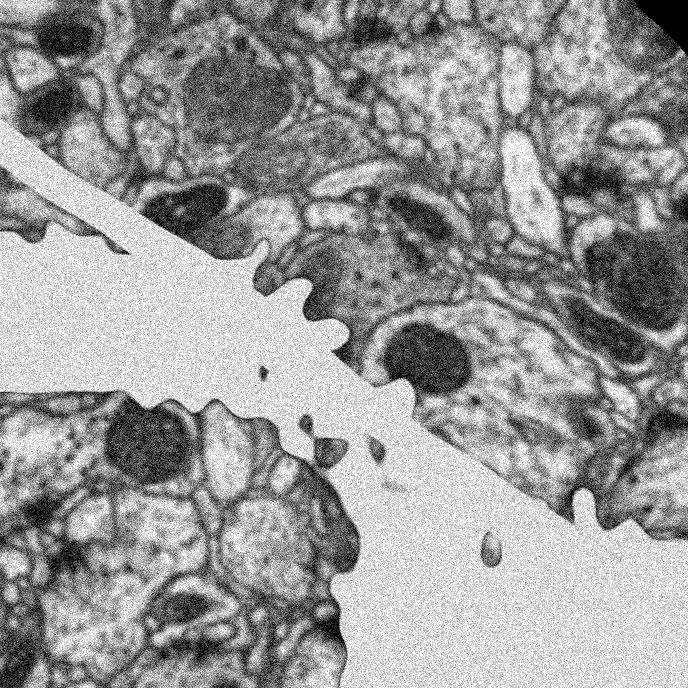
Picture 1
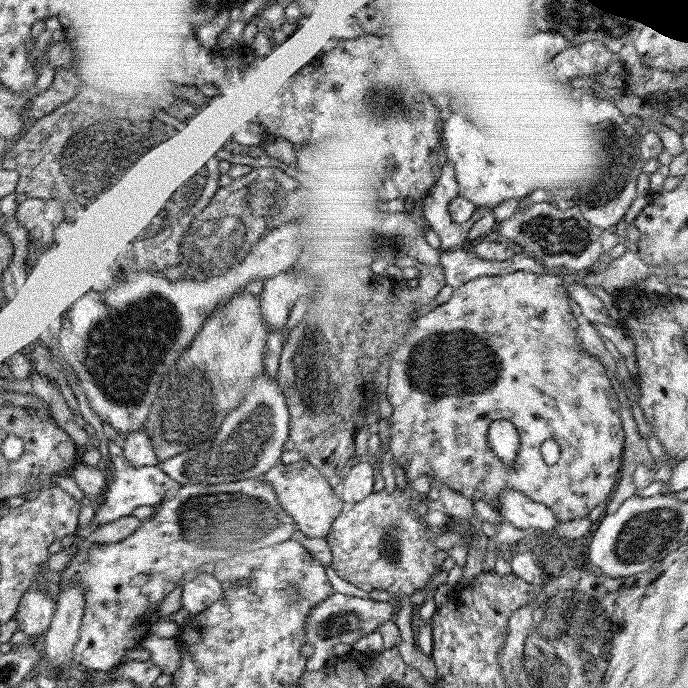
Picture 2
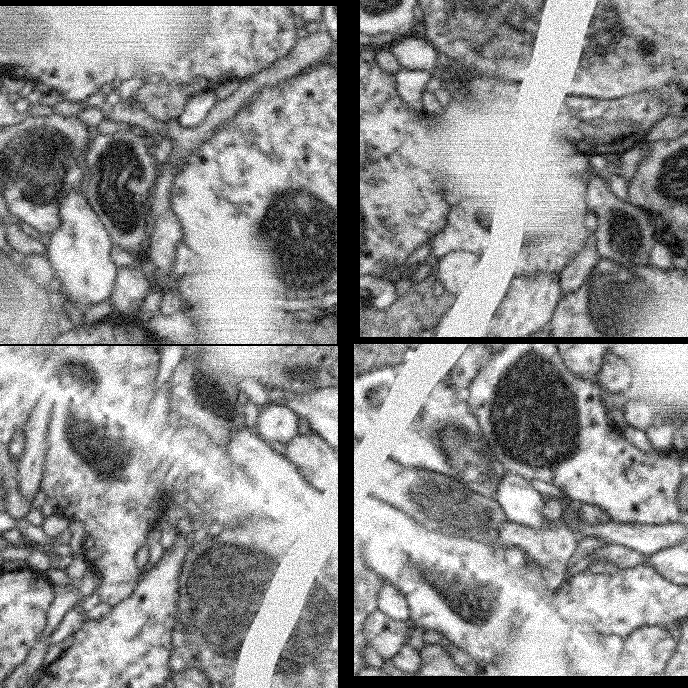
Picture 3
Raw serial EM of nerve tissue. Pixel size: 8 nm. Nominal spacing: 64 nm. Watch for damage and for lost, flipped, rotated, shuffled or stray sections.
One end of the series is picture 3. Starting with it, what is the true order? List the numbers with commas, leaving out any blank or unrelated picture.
3, 2, 1

